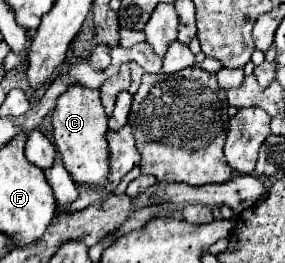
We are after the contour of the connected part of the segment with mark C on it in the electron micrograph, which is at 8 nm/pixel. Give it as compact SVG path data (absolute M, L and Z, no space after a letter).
M79 84L69 86L65 94L59 96L53 110L53 140L67 172L77 184L89 188L103 188L109 182L109 146L107 146L107 114L101 106L99 90L89 90Z

